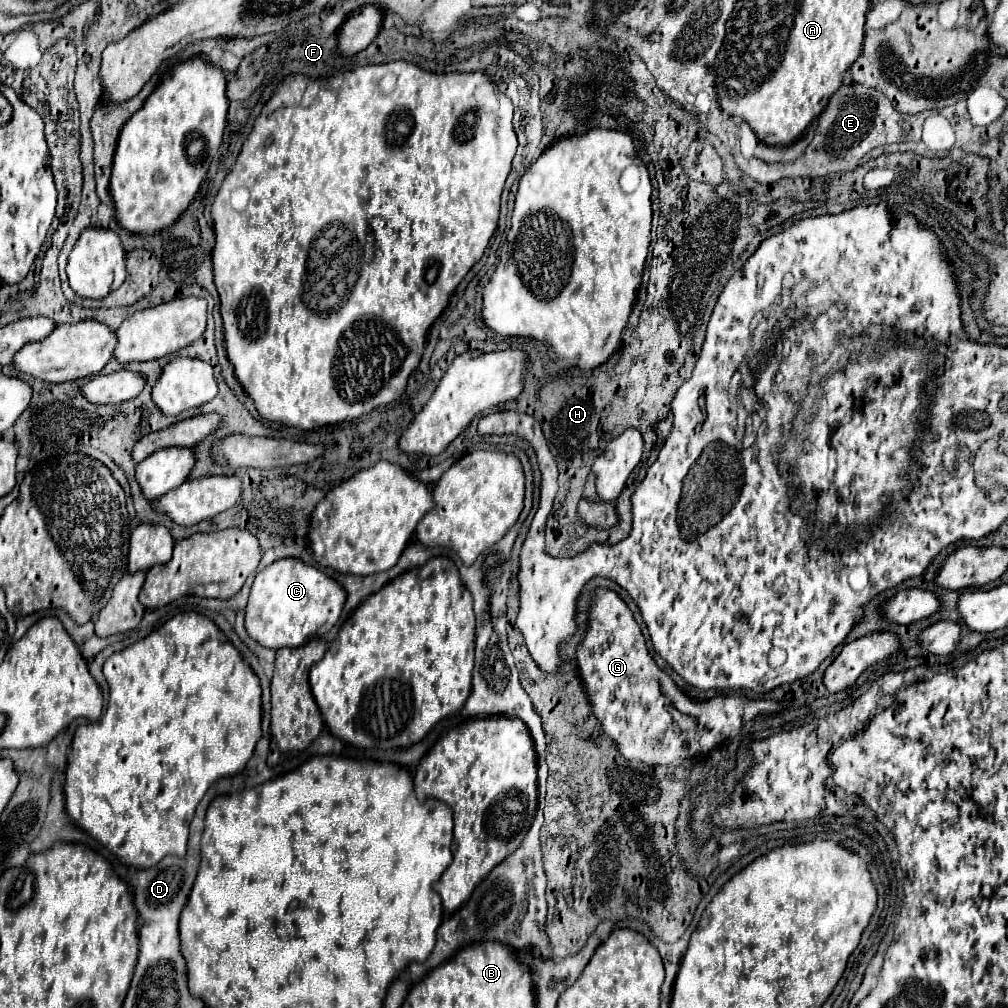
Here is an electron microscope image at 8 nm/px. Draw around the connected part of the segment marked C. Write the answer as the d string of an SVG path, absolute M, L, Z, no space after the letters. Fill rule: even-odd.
M281 558L255 576L245 608L245 628L265 648L295 648L327 634L339 620L345 600L347 592L337 580L301 558Z

